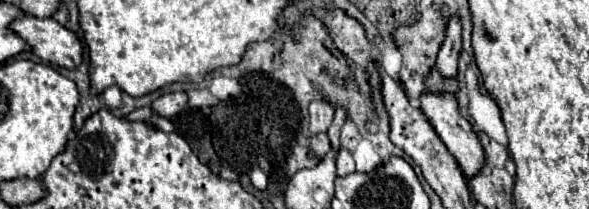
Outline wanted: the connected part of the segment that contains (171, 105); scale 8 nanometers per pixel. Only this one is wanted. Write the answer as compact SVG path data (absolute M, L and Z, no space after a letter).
M184 92L166 94L166 96L160 96L158 100L154 100L152 112L156 112L158 116L170 120L170 118L178 116L186 108L186 102L188 102L188 96Z

